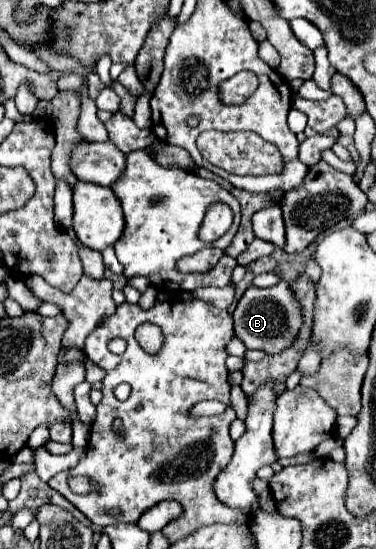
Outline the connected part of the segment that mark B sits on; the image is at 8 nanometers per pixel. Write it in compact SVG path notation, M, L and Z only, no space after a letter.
M279 281L277 285L267 289L251 285L239 299L237 309L233 311L233 321L235 333L237 337L241 337L241 341L245 341L247 349L261 349L269 355L287 349L303 323L301 309L297 309L297 301L293 301L293 293L289 293L287 281Z

